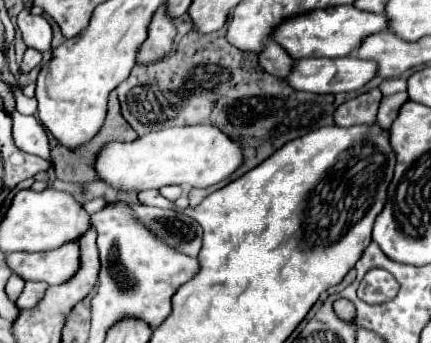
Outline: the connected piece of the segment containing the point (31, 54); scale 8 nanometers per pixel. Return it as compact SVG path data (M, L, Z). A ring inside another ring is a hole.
M28 47L26 53L24 53L24 59L22 59L22 65L20 65L20 71L30 71L34 67L38 67L42 63L42 53L38 49L32 49Z

